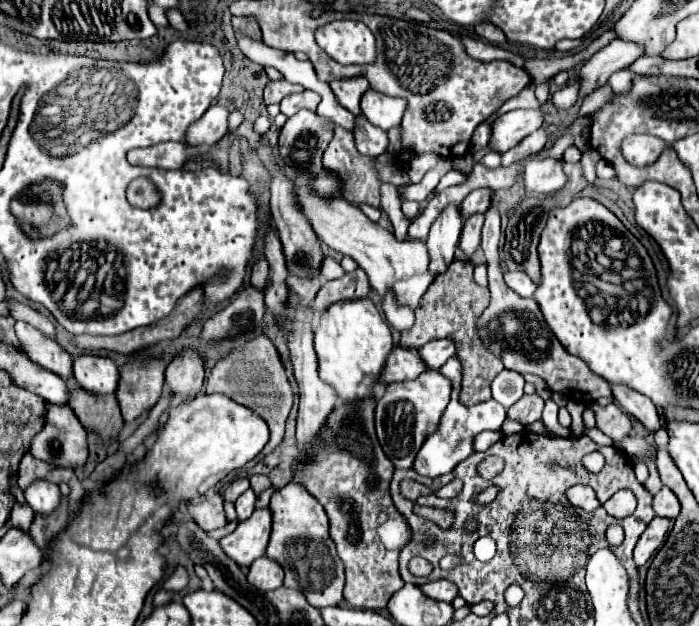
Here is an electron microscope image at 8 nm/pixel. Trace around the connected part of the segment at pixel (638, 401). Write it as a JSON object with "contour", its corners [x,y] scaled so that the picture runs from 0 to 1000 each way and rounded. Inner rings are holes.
{"contour":[[[877,613],[874,623],[877,623],[877,636],[891,649],[891,655],[900,658],[903,665],[908,665],[926,684],[926,690],[940,690],[946,684],[940,652],[926,633],[911,629],[888,613]]]}

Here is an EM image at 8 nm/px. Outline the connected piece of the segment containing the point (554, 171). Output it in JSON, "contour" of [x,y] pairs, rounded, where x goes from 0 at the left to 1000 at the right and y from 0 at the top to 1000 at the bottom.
{"contour":[[[794,252],[760,256],[751,265],[751,300],[760,310],[788,310],[808,297],[811,281],[805,275],[805,259]]]}

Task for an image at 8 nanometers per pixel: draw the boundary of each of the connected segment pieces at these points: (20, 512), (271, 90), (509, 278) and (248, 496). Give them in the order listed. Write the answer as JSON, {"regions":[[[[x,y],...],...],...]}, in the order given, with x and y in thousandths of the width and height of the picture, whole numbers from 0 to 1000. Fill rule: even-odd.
{"regions":[[[[21,802],[19,818],[16,818],[16,837],[19,840],[24,840],[33,850],[39,850],[41,840],[44,840],[44,834],[47,834],[47,827],[50,827],[50,818],[41,812],[41,805]]],[[[399,128],[399,131],[385,131],[379,141],[379,166],[399,166],[408,153],[422,150],[422,147],[433,147],[433,137],[425,134],[413,134],[411,128]]],[[[722,435],[722,454],[737,463],[742,473],[763,473],[765,454],[751,435]]],[[[359,780],[339,796],[336,812],[339,812],[339,827],[342,831],[353,831],[362,821],[362,815],[365,815],[365,789],[362,789]]]]}

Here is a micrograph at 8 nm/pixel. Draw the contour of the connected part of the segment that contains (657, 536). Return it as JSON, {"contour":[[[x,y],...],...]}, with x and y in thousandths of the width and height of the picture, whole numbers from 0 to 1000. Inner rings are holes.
{"contour":[[[937,824],[928,834],[926,847],[917,853],[917,859],[914,859],[911,872],[908,872],[908,882],[906,882],[911,904],[926,901],[931,895],[931,888],[948,872],[951,856],[957,850],[957,837],[960,837],[957,827],[943,827],[943,824]]]}

